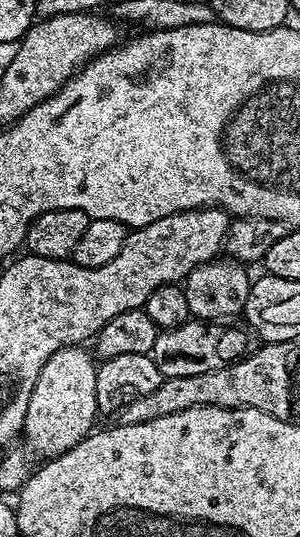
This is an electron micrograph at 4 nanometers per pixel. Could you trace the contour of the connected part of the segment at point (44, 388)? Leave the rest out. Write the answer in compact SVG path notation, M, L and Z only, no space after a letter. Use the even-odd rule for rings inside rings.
M82 345L61 347L40 369L36 389L28 400L28 413L24 417L24 439L30 442L29 450L42 457L57 457L75 447L79 441L95 430L94 418L100 415L96 405L96 373L91 352Z

